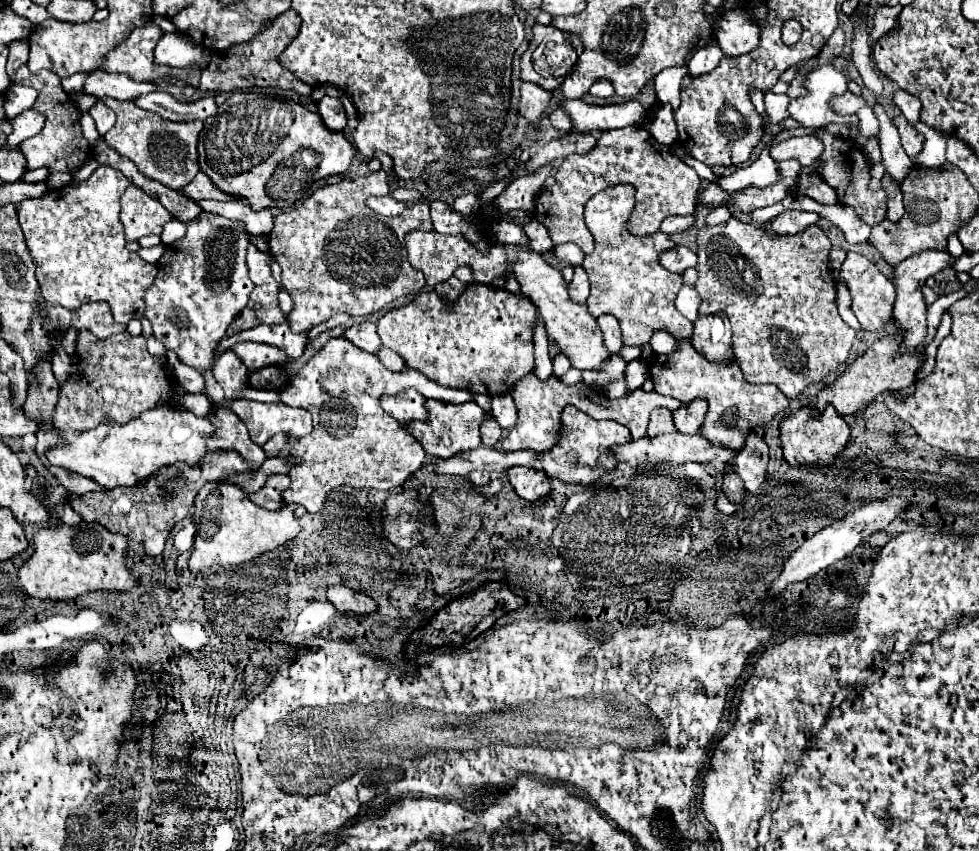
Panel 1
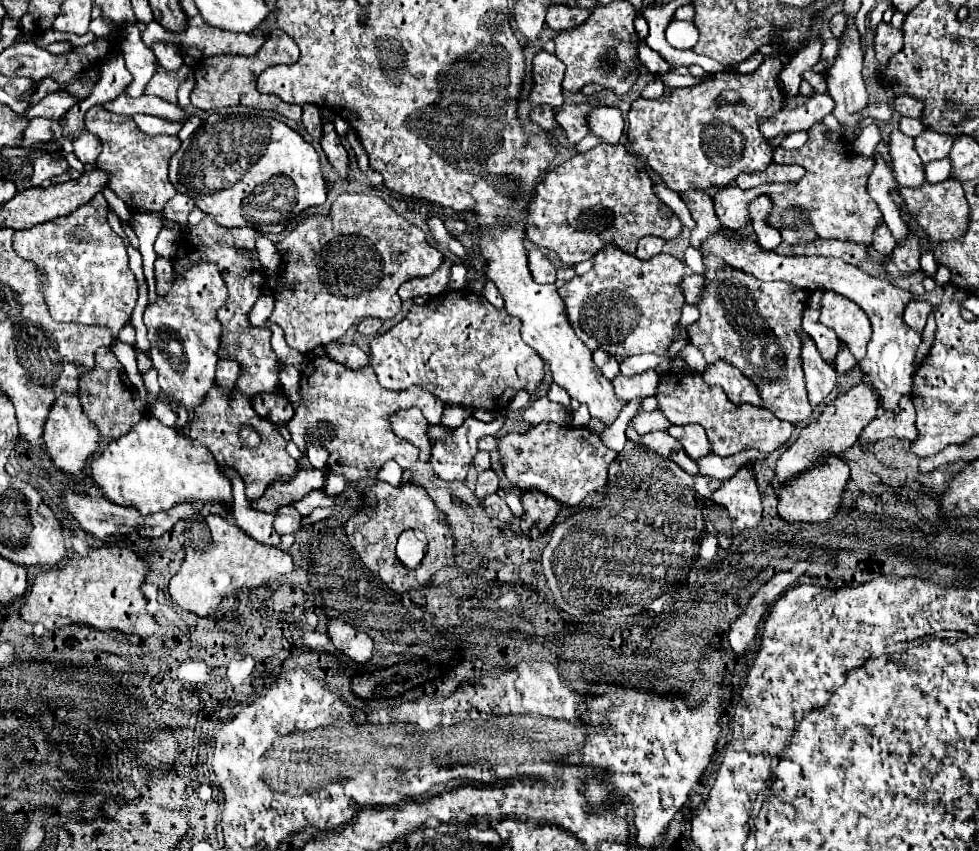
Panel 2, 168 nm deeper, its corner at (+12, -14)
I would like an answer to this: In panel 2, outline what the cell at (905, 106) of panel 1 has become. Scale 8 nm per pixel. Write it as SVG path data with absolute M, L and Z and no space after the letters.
M901 117L899 129L909 137L917 137L921 131L925 131L925 127L921 125L921 119L911 119L911 117Z

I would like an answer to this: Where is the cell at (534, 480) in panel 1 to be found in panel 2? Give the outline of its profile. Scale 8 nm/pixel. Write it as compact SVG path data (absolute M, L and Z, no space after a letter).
M523 491L521 493L523 503L523 515L521 515L521 531L527 535L533 523L539 523L541 531L547 531L555 517L557 517L557 501L549 495L543 495L541 491Z

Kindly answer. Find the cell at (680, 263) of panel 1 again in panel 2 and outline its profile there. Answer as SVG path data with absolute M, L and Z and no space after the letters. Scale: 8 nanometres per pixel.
M687 273L681 279L681 289L685 295L687 303L697 303L699 301L699 291L703 291L703 275L697 273Z

